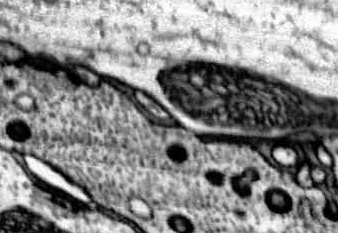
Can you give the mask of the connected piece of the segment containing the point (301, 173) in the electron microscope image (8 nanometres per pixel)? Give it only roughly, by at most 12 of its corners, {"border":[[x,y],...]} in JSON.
{"border":[[309,161],[299,167],[297,181],[303,187],[315,185]]}

